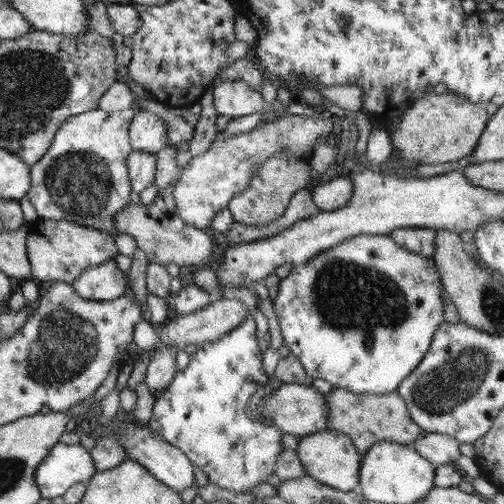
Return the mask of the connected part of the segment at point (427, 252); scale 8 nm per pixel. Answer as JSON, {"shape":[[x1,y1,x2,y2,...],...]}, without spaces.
{"shape":[[426,227,395,228,389,234,400,246,428,260,436,252,436,231]]}

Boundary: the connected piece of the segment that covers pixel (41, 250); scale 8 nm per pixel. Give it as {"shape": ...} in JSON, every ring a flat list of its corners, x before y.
{"shape":[[40,219,40,230,31,230,26,250,32,266,33,280,41,285,54,281,74,283,83,270,114,260,119,253,114,237,106,231,80,226,67,220]]}

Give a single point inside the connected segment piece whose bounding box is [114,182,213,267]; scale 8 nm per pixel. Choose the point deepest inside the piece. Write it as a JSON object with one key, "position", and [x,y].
{"position":[159,232]}

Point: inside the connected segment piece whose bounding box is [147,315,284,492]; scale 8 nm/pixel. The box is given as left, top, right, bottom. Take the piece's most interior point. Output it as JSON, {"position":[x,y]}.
{"position":[201,412]}

